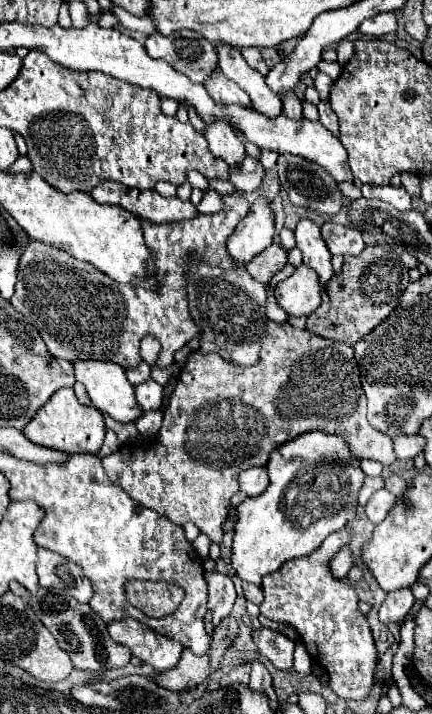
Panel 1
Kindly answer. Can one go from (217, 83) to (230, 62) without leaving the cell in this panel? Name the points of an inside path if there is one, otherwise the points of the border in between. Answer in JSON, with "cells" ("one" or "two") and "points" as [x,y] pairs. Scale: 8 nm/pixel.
{"cells":"two","points":[[217,67],[230,80],[235,81],[241,89],[245,90],[250,99],[250,107]]}

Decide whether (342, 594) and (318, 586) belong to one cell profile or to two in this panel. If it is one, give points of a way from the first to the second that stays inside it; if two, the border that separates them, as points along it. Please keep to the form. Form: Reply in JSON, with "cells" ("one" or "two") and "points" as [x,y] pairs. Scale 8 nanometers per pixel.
{"cells":"one","points":[[333,586]]}

